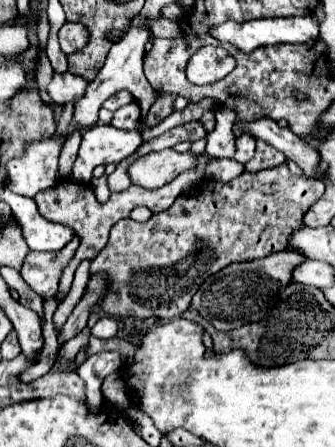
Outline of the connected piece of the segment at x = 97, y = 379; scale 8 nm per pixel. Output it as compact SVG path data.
M102 351L102 353L96 353L96 355L88 357L78 367L78 375L86 383L86 403L88 403L88 409L92 413L100 411L100 407L104 403L102 391L100 391L100 385L102 385L104 377L118 371L120 365L122 365L122 357L120 357L118 351Z

